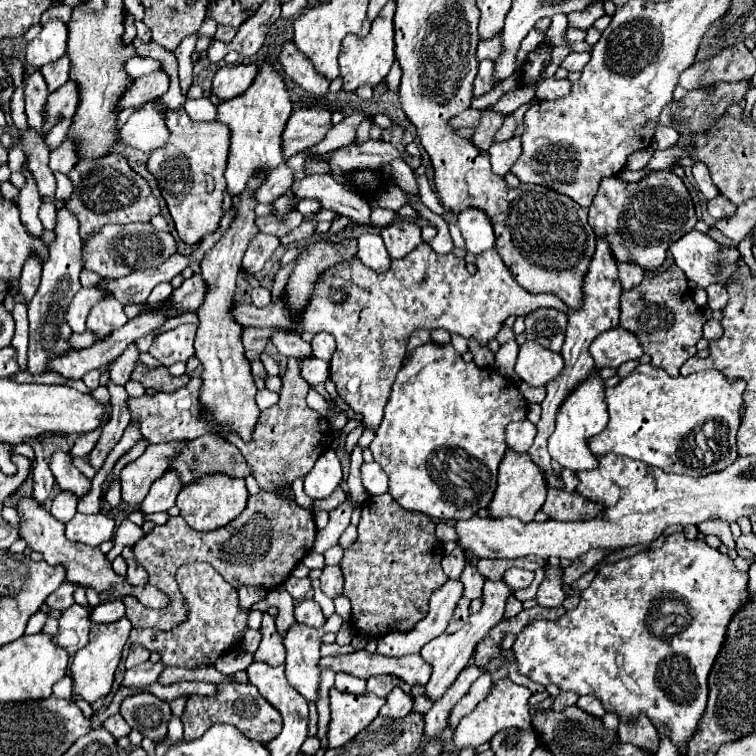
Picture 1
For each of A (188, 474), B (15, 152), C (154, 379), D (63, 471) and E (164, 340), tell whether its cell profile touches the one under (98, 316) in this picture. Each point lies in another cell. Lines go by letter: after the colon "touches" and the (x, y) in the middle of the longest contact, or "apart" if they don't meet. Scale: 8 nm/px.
A: apart
B: apart
C: apart
D: apart
E: apart

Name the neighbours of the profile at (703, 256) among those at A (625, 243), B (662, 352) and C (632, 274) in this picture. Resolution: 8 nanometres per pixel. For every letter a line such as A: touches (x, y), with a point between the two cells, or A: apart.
A: touches (679, 238)
B: touches (682, 270)
C: apart

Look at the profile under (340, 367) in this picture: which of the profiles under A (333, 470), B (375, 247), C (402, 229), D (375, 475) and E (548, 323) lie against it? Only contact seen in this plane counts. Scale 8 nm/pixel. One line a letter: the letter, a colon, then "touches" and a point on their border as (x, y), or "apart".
A: apart
B: touches (371, 268)
C: touches (408, 253)
D: apart
E: touches (549, 307)

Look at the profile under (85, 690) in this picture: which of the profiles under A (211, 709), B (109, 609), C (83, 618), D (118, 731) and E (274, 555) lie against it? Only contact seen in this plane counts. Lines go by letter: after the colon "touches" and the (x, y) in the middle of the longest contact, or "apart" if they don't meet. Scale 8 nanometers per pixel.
A: apart
B: touches (109, 622)
C: touches (86, 643)
D: apart
E: touches (129, 621)

